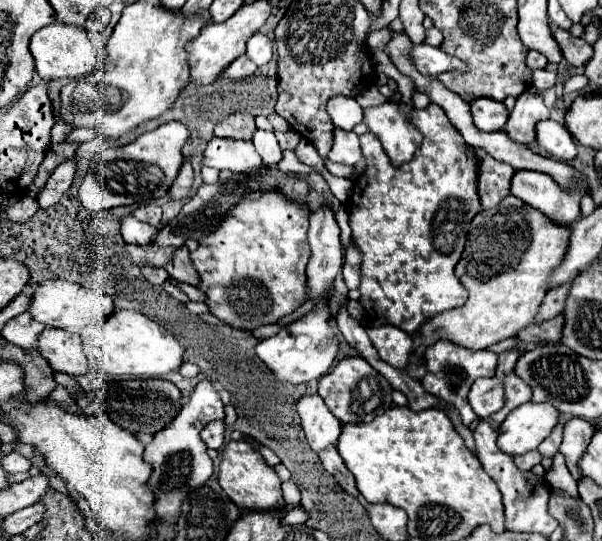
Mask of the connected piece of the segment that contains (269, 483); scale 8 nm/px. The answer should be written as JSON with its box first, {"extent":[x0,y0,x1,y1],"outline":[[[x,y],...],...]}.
{"extent":[218,441,286,509],"outline":[[[228,441],[222,449],[222,461],[220,461],[220,473],[218,483],[224,489],[224,493],[240,507],[240,509],[276,509],[286,505],[282,491],[280,491],[280,479],[272,467],[266,465],[260,451],[244,441]]]}

